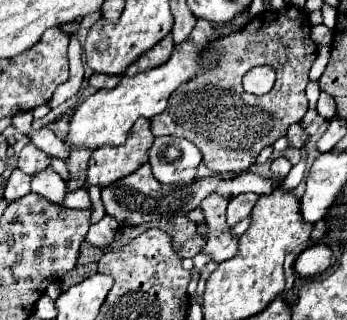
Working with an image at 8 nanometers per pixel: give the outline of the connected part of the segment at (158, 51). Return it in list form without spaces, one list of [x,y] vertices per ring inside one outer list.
[[[164,36],[154,48],[150,48],[148,52],[144,52],[144,56],[140,56],[140,60],[136,60],[136,64],[132,64],[132,68],[128,68],[128,76],[136,76],[140,72],[146,72],[148,68],[156,68],[156,66],[162,66],[164,62],[168,62],[170,54],[174,50],[174,44],[172,44],[172,36]]]

